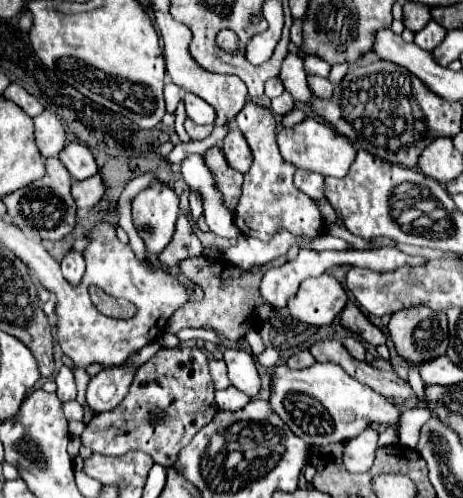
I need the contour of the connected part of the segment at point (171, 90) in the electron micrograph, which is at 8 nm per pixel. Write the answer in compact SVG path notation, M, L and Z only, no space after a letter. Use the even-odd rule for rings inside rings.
M167 83L167 85L165 85L165 103L167 103L167 111L169 111L169 113L175 113L179 101L181 101L181 97L179 97L179 87L177 87L175 83Z

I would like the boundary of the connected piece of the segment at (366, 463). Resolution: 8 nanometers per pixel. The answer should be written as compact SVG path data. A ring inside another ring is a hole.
M367 427L361 435L345 443L343 463L351 473L365 473L375 459L379 433L373 427Z

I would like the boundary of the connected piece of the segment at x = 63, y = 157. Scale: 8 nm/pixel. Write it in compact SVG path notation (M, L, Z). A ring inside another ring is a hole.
M77 141L63 147L63 151L59 153L59 161L65 165L65 169L71 173L71 177L79 179L79 181L97 173L97 165L95 165L91 151Z

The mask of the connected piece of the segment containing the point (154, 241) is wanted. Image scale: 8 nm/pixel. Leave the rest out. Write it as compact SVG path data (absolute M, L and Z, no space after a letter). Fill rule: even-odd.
M157 183L157 185L143 189L133 199L133 225L139 233L139 237L145 241L145 247L151 255L159 255L167 247L167 243L171 241L177 215L179 215L179 197L171 187L167 187L163 183Z

